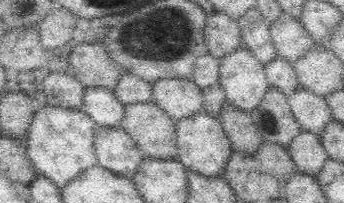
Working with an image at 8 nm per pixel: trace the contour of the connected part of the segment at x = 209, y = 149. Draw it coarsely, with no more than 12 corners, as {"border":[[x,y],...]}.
{"border":[[203,111],[174,124],[178,162],[218,176],[230,142]]}

